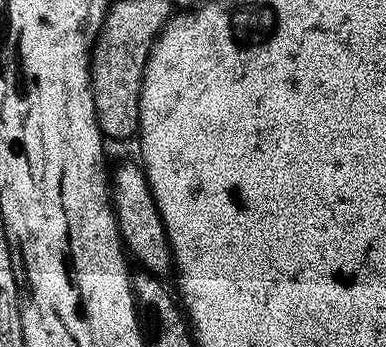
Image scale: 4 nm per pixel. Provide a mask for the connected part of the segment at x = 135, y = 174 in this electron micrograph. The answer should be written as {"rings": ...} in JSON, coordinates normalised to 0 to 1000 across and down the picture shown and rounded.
{"rings":[[[358,467],[319,470],[301,493],[295,484],[282,524],[288,585],[298,594],[298,634],[308,651],[308,677],[319,689],[321,715],[337,726],[345,746],[350,732],[358,767],[391,793],[412,793],[433,778],[440,784],[448,769],[443,697],[433,689],[433,663],[402,588],[378,493]]]}

